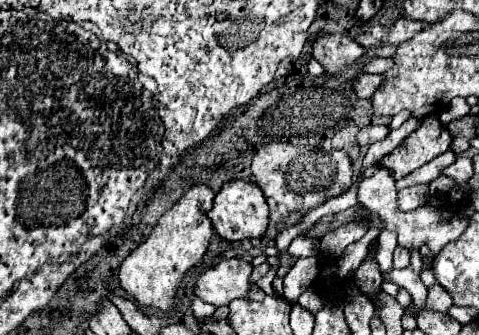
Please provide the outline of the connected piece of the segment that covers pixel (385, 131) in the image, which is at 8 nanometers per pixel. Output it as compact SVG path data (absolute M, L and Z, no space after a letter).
M377 125L377 127L363 127L361 131L359 131L359 135L357 135L357 141L359 141L359 145L361 147L369 147L371 143L375 143L375 141L383 141L387 135L389 135L389 127L385 127L385 125Z

